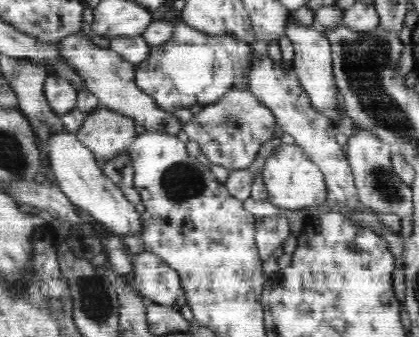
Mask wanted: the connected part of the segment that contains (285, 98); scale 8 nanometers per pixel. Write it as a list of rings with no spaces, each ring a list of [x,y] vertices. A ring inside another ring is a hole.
[[[254,56],[249,83],[251,93],[257,97],[257,101],[263,103],[273,113],[277,121],[277,131],[291,135],[295,139],[295,144],[301,146],[307,156],[321,169],[329,190],[328,199],[350,211],[362,212],[354,174],[344,151],[345,147],[337,143],[337,131],[330,119],[311,105],[308,94],[300,86],[292,64],[286,61],[285,64],[278,64],[269,57],[259,60]]]

